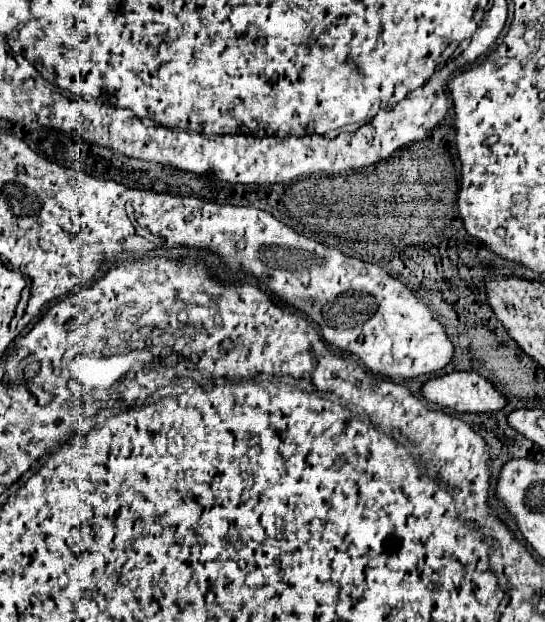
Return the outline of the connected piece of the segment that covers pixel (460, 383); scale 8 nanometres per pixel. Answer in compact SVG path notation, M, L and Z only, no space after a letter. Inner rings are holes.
M451 372L427 380L421 386L427 402L455 412L497 412L505 408L505 398L475 372Z

